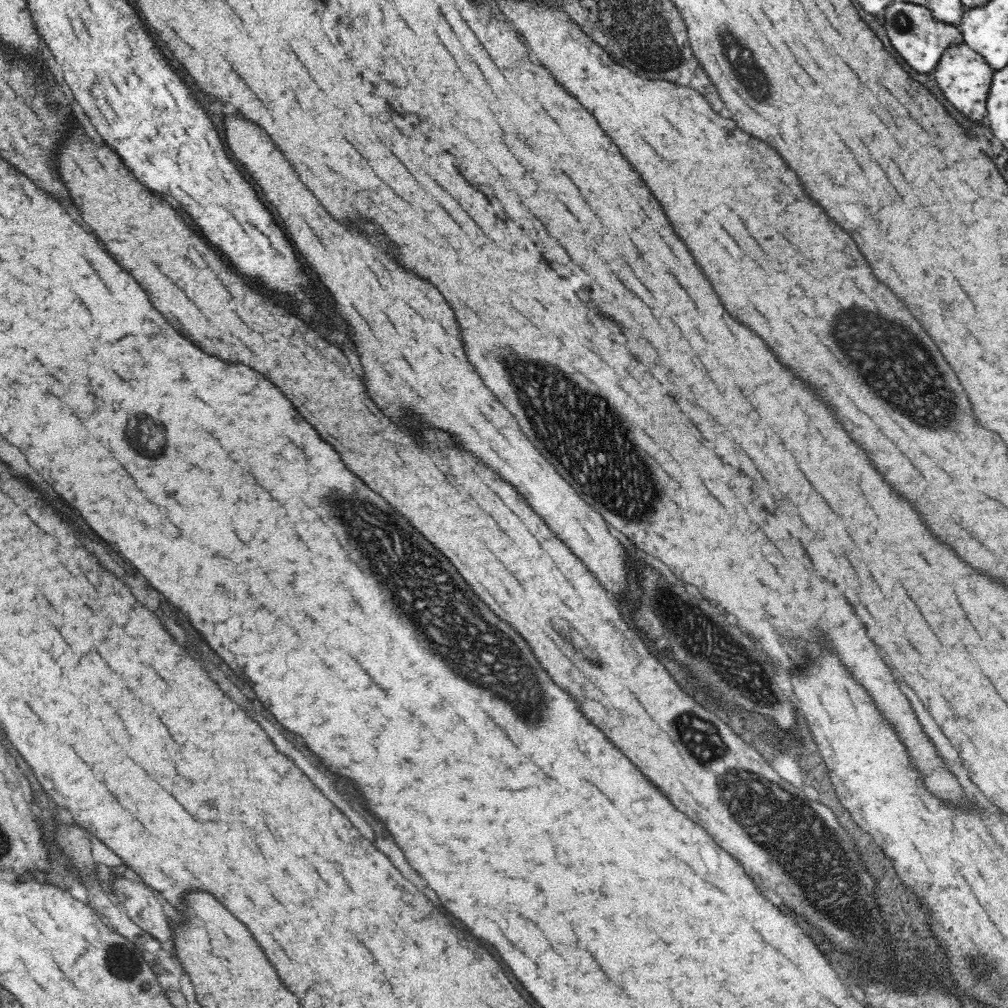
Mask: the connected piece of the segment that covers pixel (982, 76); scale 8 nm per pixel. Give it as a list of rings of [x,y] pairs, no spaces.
[[[964,42],[952,45],[948,51],[944,52],[933,75],[942,94],[948,98],[948,102],[958,112],[962,112],[964,116],[968,116],[974,122],[982,122],[982,118],[986,116],[987,112],[987,98],[993,79],[993,71],[984,57]]]

